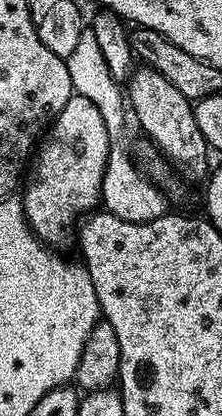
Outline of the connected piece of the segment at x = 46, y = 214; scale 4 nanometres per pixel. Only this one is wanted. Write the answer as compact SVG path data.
M69 97L63 111L53 118L32 154L23 181L25 194L19 197L25 222L43 244L62 247L72 237L74 240L75 226L98 208L109 158L109 143L107 127L103 123L103 115L99 115L99 107L86 97Z

